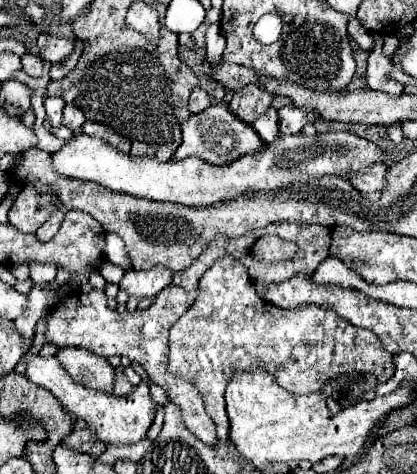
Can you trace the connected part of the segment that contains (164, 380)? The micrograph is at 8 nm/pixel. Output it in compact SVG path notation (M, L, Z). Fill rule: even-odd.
M172 284L156 296L150 308L124 314L108 308L106 294L100 290L92 290L90 294L70 292L68 296L62 298L62 302L56 304L54 312L48 312L46 316L46 332L44 332L46 344L56 344L58 348L80 346L104 358L128 356L130 360L138 362L148 372L150 380L156 382L168 394L168 400L180 408L186 428L194 432L204 444L214 444L216 442L214 422L208 418L204 410L204 400L198 388L190 380L184 380L168 370L168 330L194 304L198 292L200 292L198 286L194 290L186 290L182 286Z

